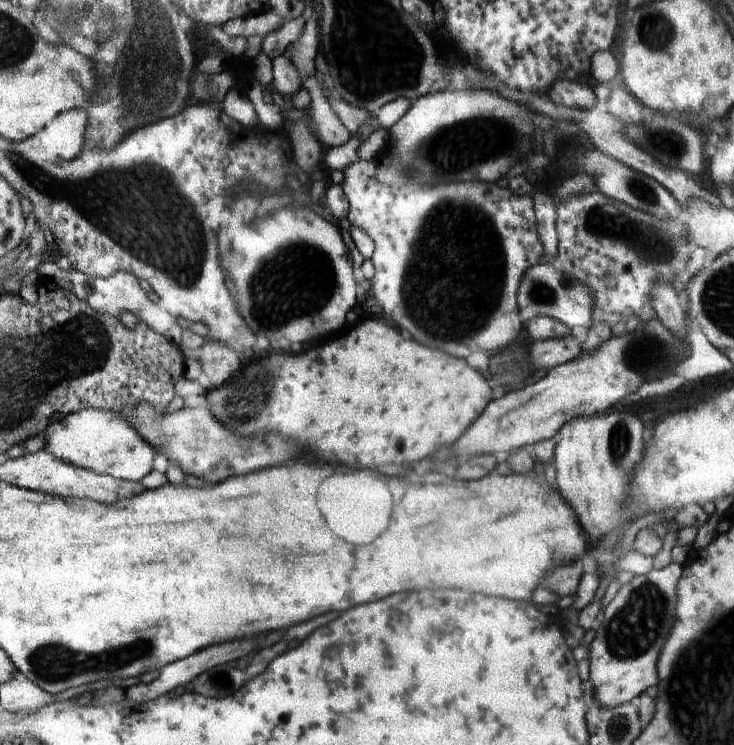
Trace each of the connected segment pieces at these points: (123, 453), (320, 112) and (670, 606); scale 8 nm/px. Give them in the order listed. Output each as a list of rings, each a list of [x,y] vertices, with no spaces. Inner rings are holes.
[[[86,409],[66,415],[58,424],[52,424],[45,437],[45,449],[54,457],[69,461],[82,469],[133,482],[146,480],[146,476],[150,476],[154,468],[158,468],[158,456],[163,454],[122,415],[109,409]]]
[[[308,76],[304,80],[302,88],[307,89],[311,94],[311,117],[316,123],[317,138],[325,149],[342,146],[347,143],[350,139],[348,128],[342,124],[338,116],[332,111],[329,101],[321,92],[315,76]]]
[[[671,563],[662,570],[636,575],[605,606],[605,618],[589,646],[590,678],[602,692],[602,704],[624,704],[659,684],[656,664],[677,621],[678,582],[683,573],[684,565]]]

